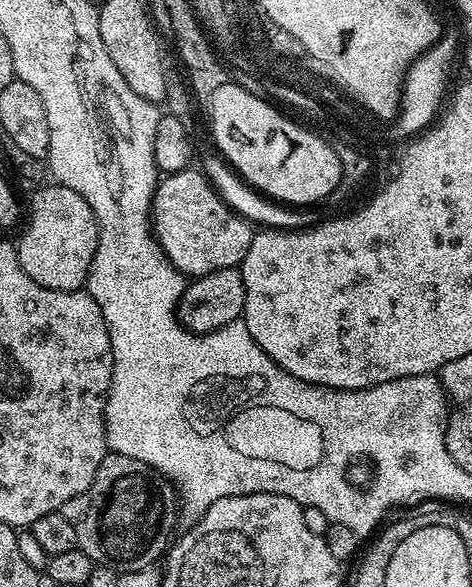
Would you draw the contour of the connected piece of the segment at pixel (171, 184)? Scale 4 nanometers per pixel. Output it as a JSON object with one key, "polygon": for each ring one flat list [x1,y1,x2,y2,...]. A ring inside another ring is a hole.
{"polygon":[[196,168,164,175,158,181,157,190,153,193,151,225,161,251,168,256,173,267,186,276,210,274,219,268,240,267,255,233,254,227,225,201,208,177]]}

